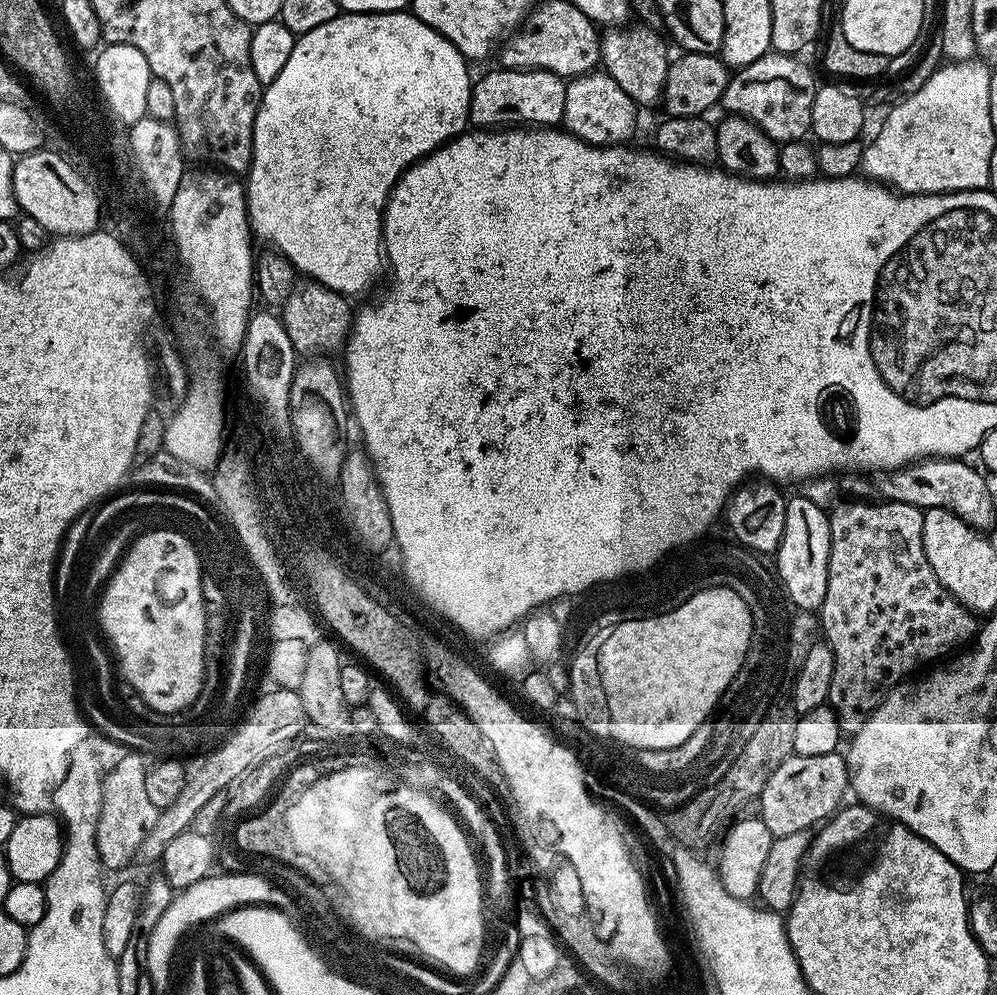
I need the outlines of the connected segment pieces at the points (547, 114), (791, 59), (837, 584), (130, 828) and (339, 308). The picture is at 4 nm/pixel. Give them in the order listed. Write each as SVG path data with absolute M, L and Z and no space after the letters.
M497 67L497 72L488 72L481 80L477 79L472 86L472 97L468 107L468 118L473 125L484 130L492 130L497 126L556 126L561 123L565 109L566 80L555 76L552 72L537 68Z
M775 50L768 51L758 62L750 62L750 66L733 71L724 91L722 108L725 113L733 116L744 116L754 122L771 140L785 144L791 140L803 140L812 131L812 107L818 80L812 77L812 72L806 65L792 54Z
M898 501L881 503L836 502L828 518L832 545L826 598L818 609L819 631L834 654L834 678L830 682L827 703L838 717L841 729L848 731L849 728L852 734L897 684L917 671L915 668L919 664L931 665L963 649L978 631L977 613L969 612L965 604L960 604L950 590L938 582L938 574L934 574L926 558L922 544L922 509Z
M126 752L114 768L104 775L102 810L99 811L98 826L95 828L95 846L101 865L107 871L126 867L130 858L137 855L144 838L156 824L160 810L147 796L147 765L141 753Z
M305 279L304 284L297 283L291 294L286 298L282 306L282 319L286 334L290 334L290 342L296 347L300 354L330 354L326 352L339 353L345 347L348 330L352 325L354 308L351 308L349 297L332 292L324 284L317 280Z

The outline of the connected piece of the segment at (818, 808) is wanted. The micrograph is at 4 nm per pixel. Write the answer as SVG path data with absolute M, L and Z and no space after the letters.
M839 751L809 756L793 754L768 779L758 797L758 816L766 822L774 838L808 832L835 816L842 804L840 799L849 792L848 761Z

